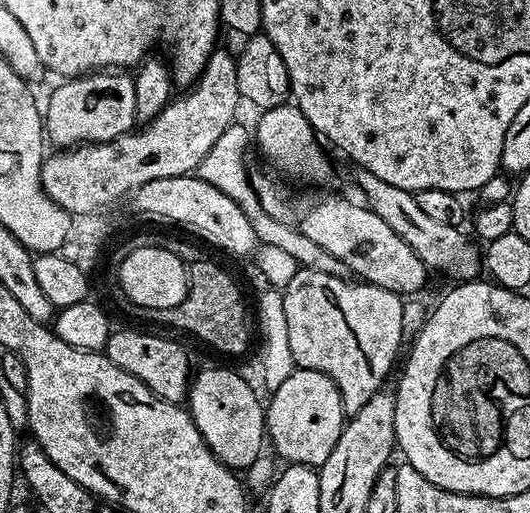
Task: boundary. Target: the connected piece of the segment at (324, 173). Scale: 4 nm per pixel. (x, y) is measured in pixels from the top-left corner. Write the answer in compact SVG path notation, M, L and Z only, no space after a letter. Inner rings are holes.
M286 102L264 111L260 116L259 125L253 128L253 140L255 144L259 143L264 158L276 168L276 173L284 172L295 180L308 180L311 184L323 184L330 178L331 164L323 153L324 145L311 129L305 114L301 114L298 104Z

